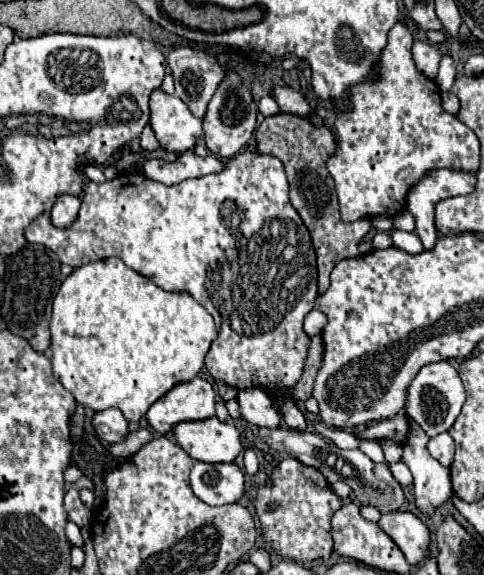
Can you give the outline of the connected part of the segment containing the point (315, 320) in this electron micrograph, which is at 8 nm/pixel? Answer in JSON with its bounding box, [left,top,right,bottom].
[304,309,328,337]

